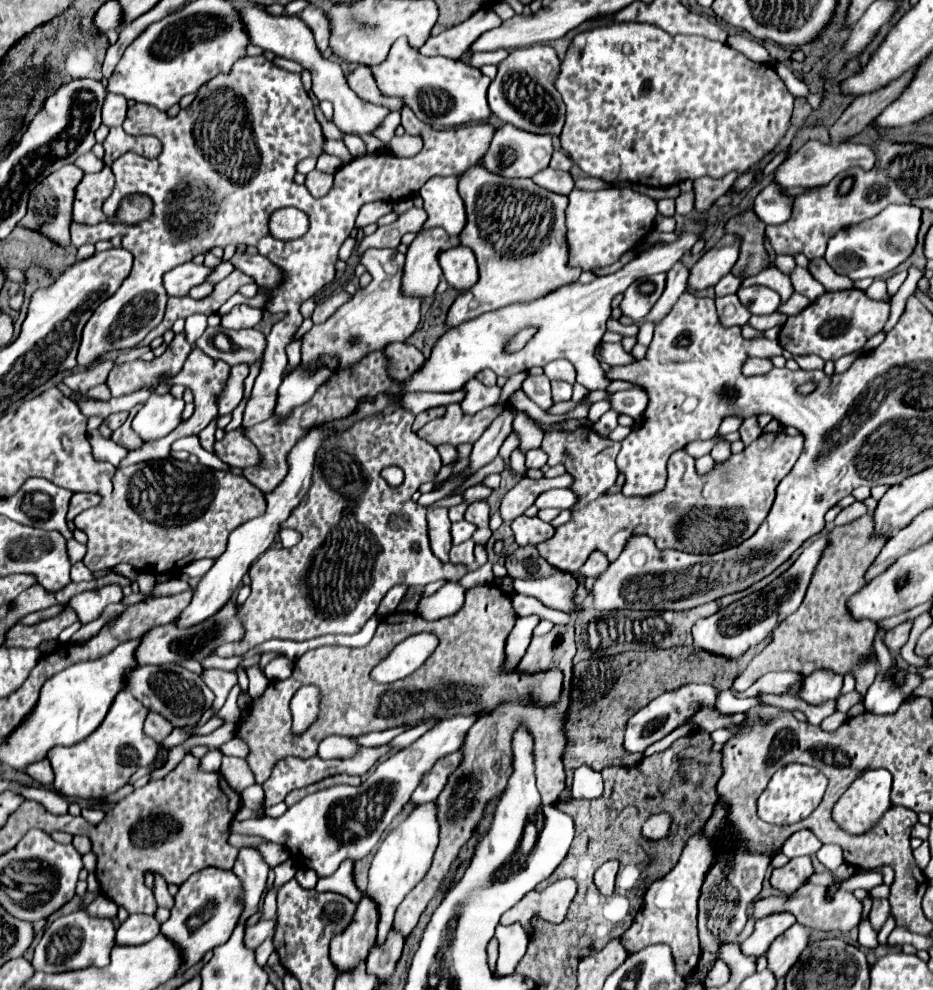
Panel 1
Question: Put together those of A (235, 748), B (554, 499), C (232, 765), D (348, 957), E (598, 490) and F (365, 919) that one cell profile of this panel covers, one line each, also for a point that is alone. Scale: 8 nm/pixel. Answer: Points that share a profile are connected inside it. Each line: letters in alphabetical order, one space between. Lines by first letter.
A
B
C
D F
E

